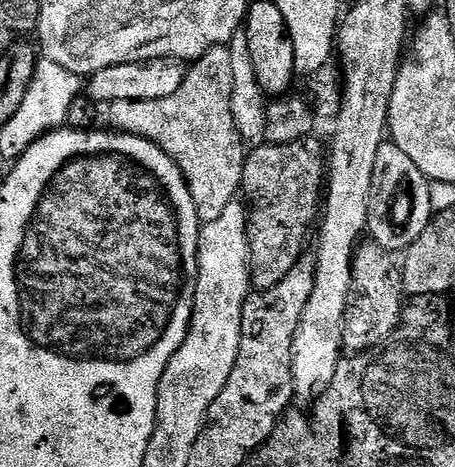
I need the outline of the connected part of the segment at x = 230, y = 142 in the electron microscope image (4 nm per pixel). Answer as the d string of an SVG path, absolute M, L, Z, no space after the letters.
M225 45L213 46L201 58L193 59L181 84L170 96L147 102L129 102L128 100L104 102L101 103L99 109L102 111L96 114L97 121L99 118L106 125L103 127L114 132L133 134L135 138L147 138L152 146L157 146L161 153L169 156L174 161L177 171L181 171L183 176L190 181L186 188L190 191L191 201L194 204L198 203L199 211L207 210L202 216L205 223L216 220L222 214L228 203L237 197L236 192L239 193L242 185L244 152L239 148L242 145L242 139L231 112L233 76L230 53L231 51Z

